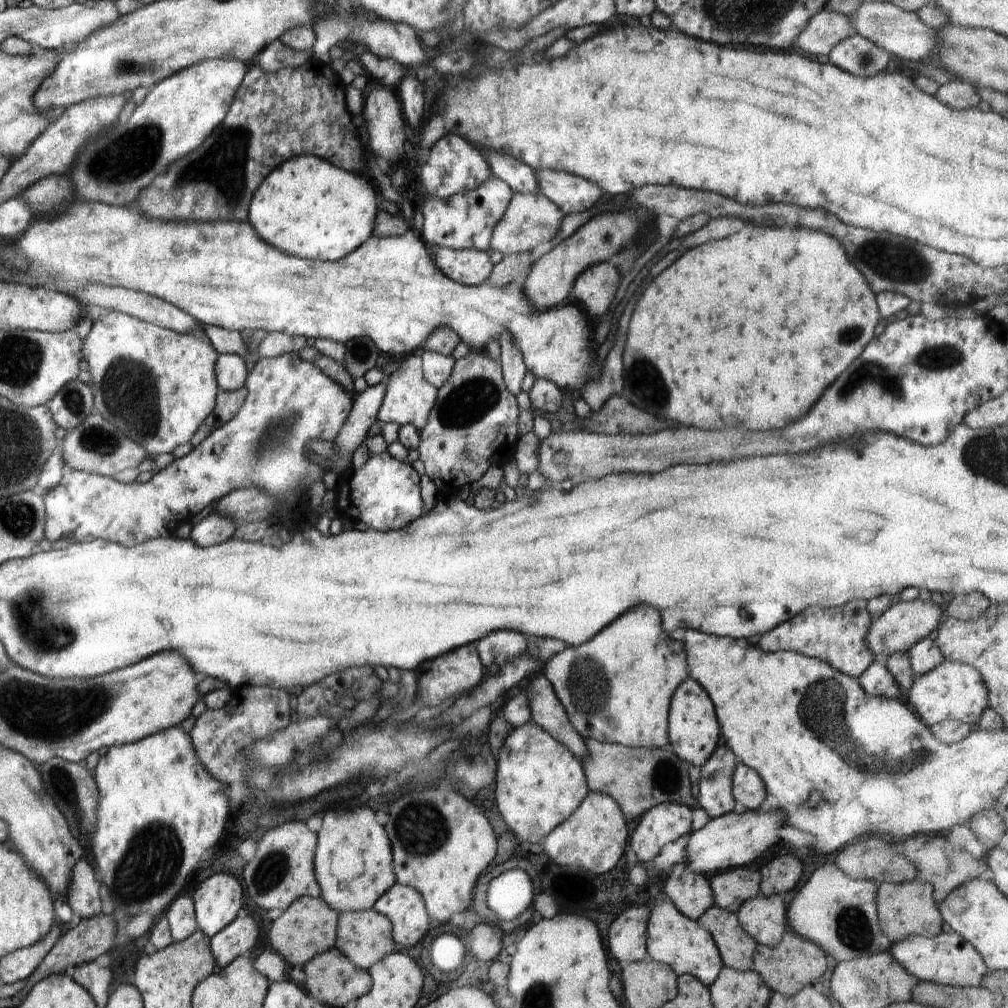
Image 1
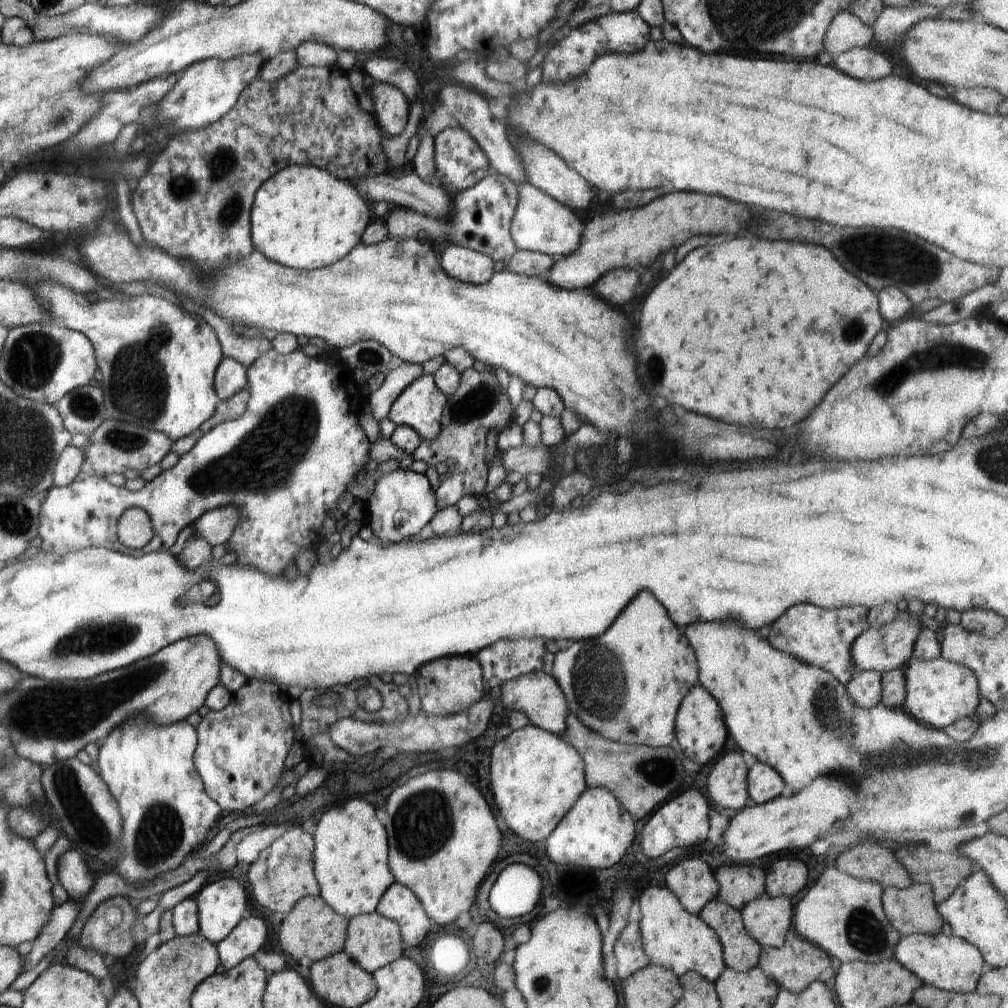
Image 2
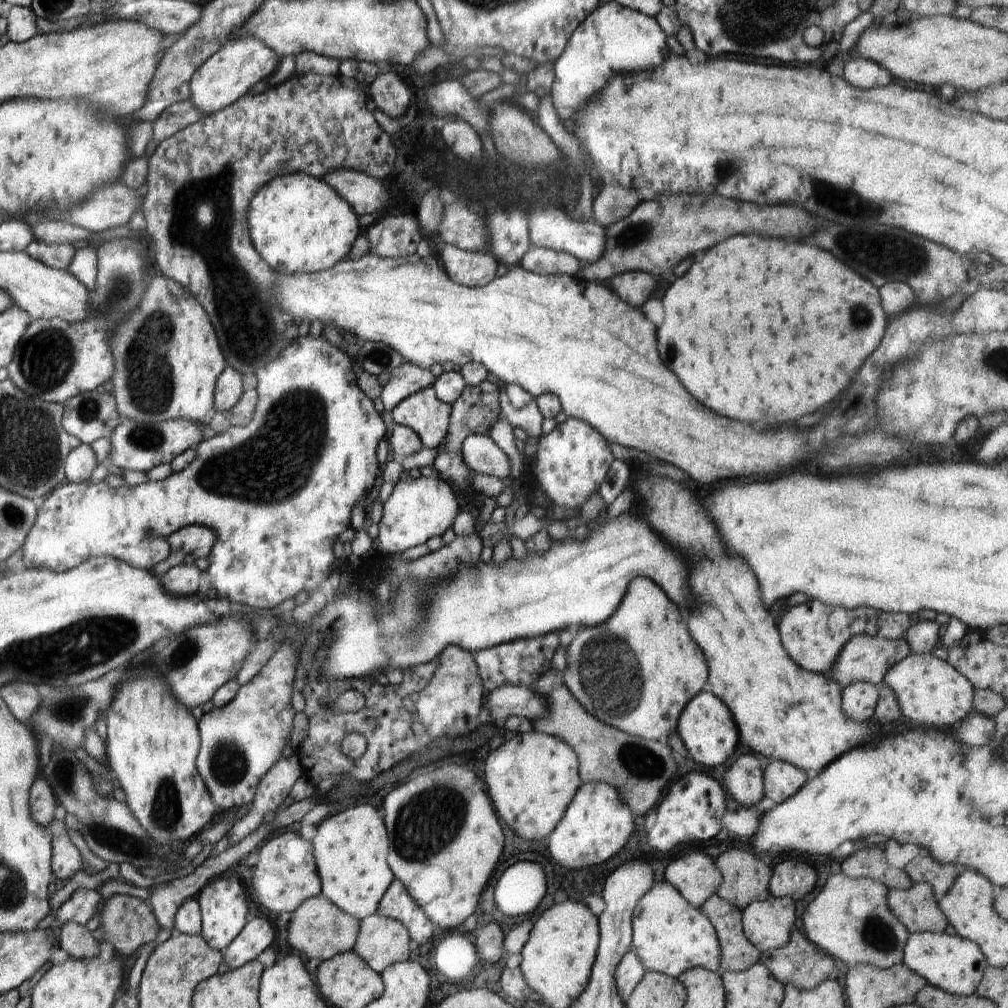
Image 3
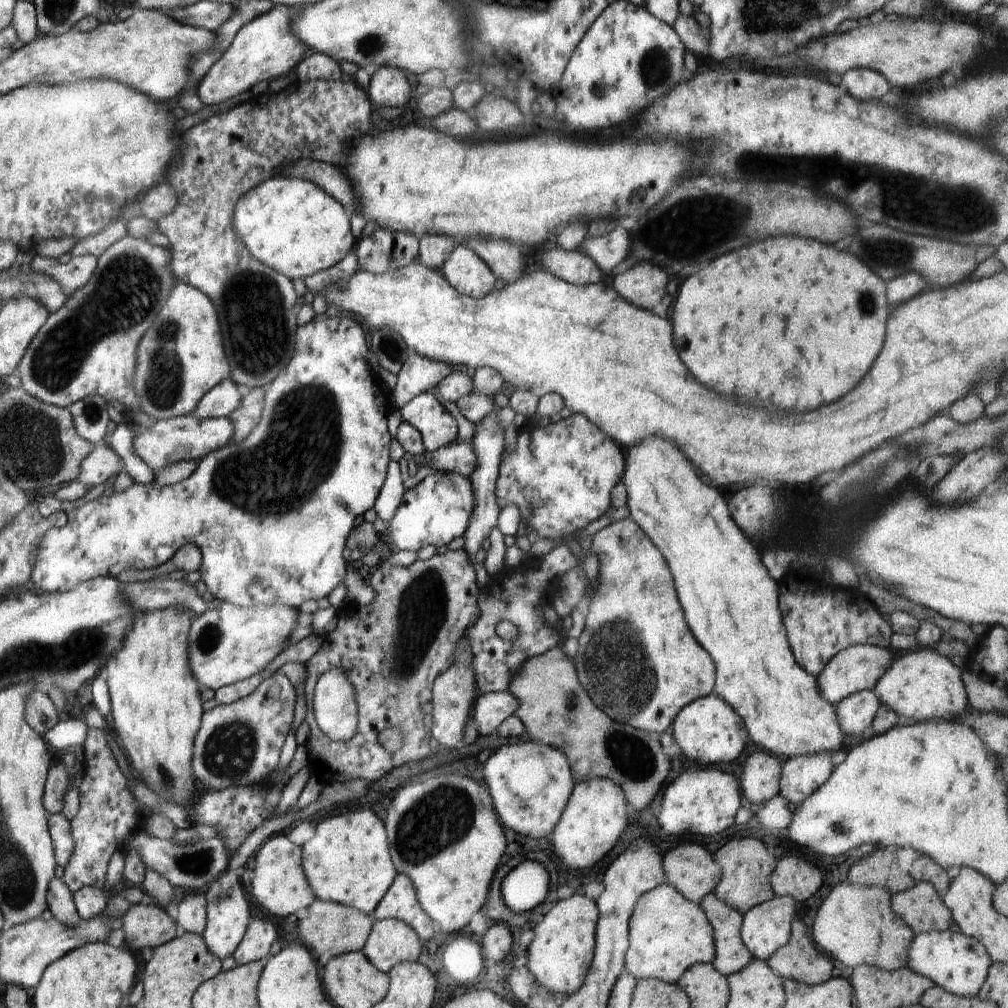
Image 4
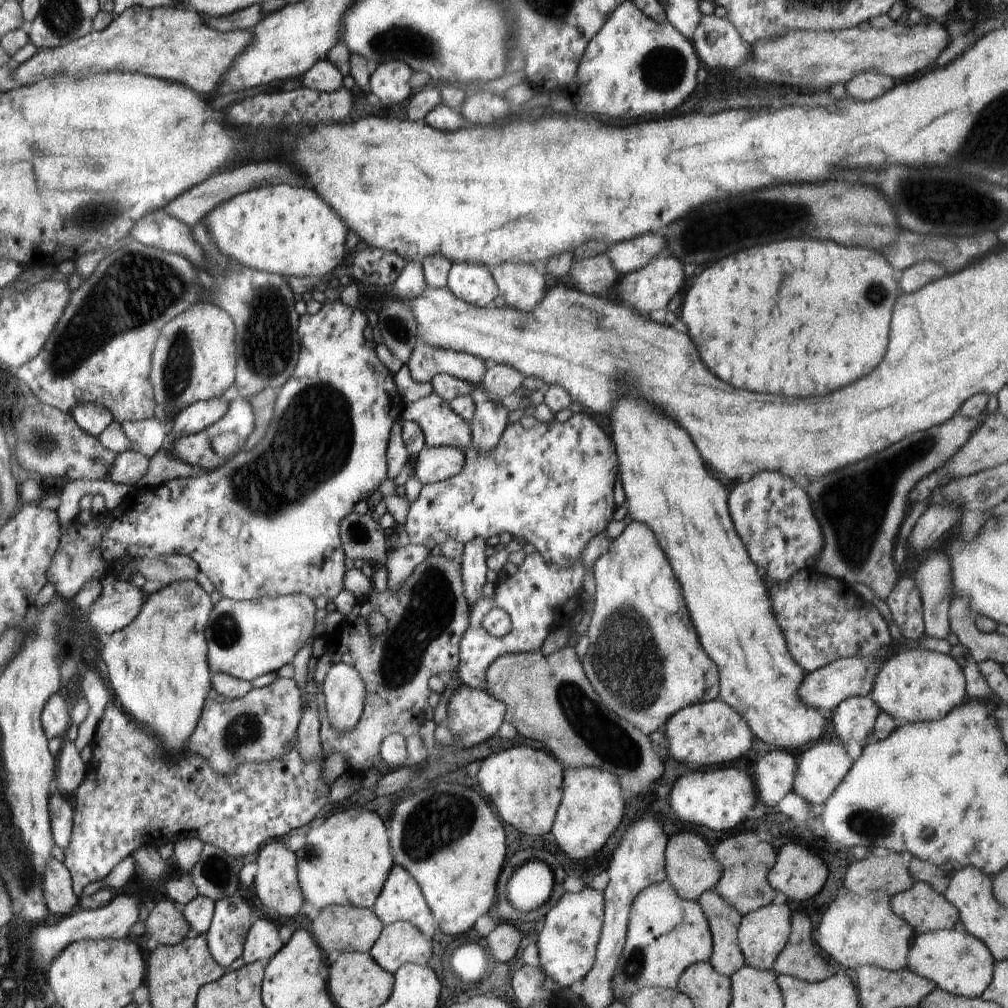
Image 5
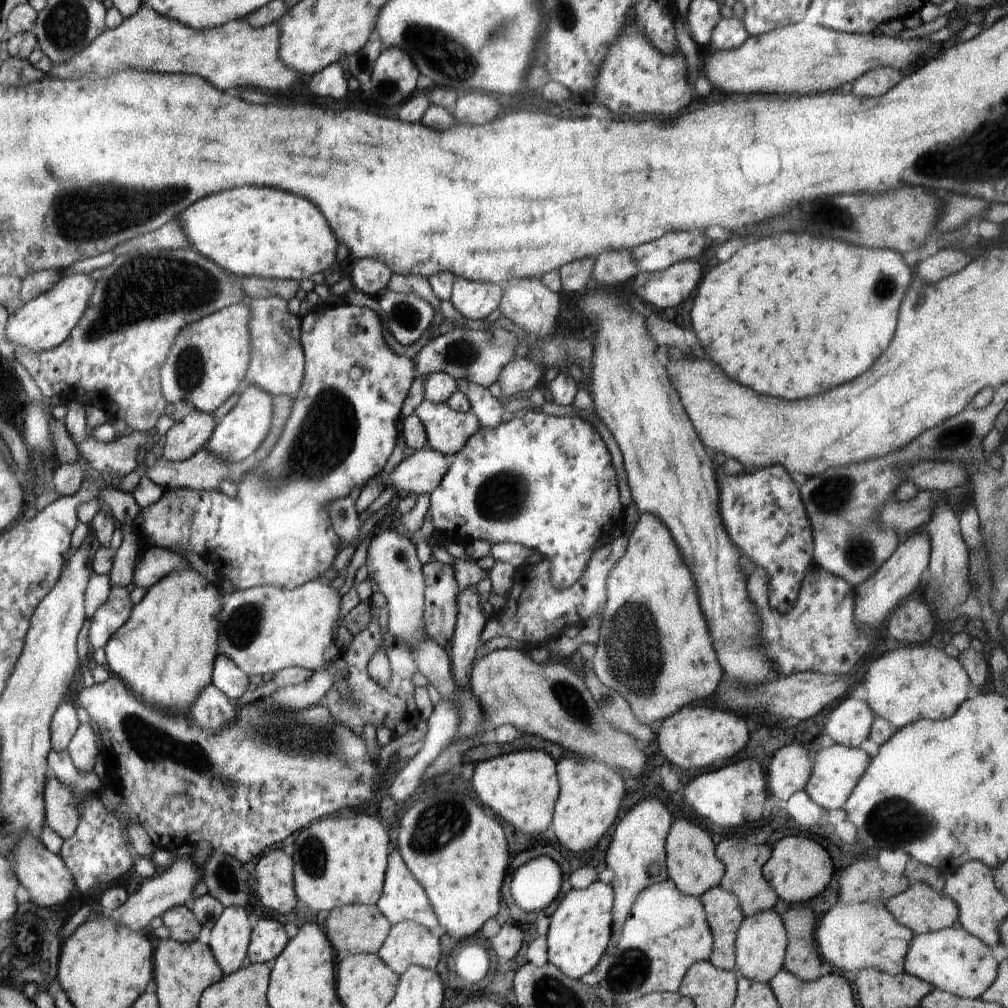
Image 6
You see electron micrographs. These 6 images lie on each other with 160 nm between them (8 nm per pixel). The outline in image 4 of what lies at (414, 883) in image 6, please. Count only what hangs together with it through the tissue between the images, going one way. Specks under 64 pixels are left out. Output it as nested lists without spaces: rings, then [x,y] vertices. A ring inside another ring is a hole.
[[[397,873],[372,916],[374,920],[396,919],[405,922],[415,930],[424,944],[434,936],[437,929],[436,924],[421,907],[412,881],[402,873]]]

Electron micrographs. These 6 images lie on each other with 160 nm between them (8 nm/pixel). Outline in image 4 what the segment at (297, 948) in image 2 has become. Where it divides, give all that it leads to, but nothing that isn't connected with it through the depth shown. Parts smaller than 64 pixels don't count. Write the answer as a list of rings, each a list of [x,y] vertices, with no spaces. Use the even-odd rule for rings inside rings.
[[[316,899],[309,906],[309,916],[299,922],[299,942],[302,942],[310,952],[315,951],[319,955],[331,952],[335,957],[360,951],[364,948],[373,924],[373,916],[364,914],[360,909]]]

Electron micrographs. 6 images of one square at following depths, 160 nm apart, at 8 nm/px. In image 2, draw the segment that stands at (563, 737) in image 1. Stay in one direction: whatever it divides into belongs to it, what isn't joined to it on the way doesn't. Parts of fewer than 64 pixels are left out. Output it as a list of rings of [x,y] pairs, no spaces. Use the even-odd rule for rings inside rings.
[[[536,671],[506,681],[501,687],[501,701],[511,711],[523,712],[529,722],[542,730],[560,736],[566,730],[566,717],[569,713],[567,702],[556,679],[545,671]]]

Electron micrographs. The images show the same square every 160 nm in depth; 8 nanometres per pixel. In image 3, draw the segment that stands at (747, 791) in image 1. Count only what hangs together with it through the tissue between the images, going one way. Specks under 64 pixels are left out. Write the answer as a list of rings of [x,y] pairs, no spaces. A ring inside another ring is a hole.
[[[774,760],[762,770],[764,796],[772,799],[778,805],[801,790],[806,784],[806,778],[804,770],[794,768],[792,764],[782,762],[782,760]]]

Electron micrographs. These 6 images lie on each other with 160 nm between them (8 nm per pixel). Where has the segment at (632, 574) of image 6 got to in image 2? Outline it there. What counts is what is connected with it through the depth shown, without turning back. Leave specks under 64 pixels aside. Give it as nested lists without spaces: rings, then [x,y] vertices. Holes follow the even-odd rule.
[[[644,590],[624,607],[610,628],[600,636],[573,641],[568,648],[558,652],[550,675],[563,690],[569,712],[575,714],[588,728],[612,741],[670,747],[675,738],[675,720],[680,703],[698,682],[698,666],[694,650],[690,648],[684,634],[680,634],[654,594]]]

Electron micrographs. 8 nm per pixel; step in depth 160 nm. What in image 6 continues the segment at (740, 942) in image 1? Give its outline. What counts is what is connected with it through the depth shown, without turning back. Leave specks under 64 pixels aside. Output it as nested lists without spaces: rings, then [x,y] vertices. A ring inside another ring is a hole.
[[[718,886],[708,889],[699,899],[713,934],[713,951],[709,961],[716,968],[734,971],[735,940],[744,917],[738,897]]]

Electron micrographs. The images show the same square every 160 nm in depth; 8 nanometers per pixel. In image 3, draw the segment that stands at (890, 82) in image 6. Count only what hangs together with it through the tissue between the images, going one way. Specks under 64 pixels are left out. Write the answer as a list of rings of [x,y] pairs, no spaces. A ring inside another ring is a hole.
[[[855,56],[844,62],[844,80],[856,88],[882,88],[892,79],[888,70],[872,60]]]

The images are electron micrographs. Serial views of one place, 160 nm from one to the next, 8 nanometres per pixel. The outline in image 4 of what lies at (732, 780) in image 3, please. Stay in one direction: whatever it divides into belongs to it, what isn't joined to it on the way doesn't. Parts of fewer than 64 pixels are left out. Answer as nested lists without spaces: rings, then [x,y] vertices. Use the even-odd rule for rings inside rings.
[[[754,752],[740,776],[742,794],[752,804],[768,802],[779,793],[782,763],[766,752]]]

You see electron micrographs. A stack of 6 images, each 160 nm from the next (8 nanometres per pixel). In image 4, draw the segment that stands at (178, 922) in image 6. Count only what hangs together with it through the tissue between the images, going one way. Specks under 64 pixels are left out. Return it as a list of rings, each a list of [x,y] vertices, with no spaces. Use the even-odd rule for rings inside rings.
[[[151,902],[150,905],[139,903],[132,907],[123,919],[126,932],[124,944],[132,948],[154,949],[176,937],[176,922],[173,913]]]

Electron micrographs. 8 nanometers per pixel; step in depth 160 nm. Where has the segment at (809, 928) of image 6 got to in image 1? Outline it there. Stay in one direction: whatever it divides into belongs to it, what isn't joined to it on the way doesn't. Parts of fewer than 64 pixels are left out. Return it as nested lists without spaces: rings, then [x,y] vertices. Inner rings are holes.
[[[787,930],[775,948],[756,944],[753,957],[753,971],[761,978],[773,993],[790,997],[796,995],[807,985],[813,984],[826,972],[827,955],[815,943],[800,937],[797,933]]]

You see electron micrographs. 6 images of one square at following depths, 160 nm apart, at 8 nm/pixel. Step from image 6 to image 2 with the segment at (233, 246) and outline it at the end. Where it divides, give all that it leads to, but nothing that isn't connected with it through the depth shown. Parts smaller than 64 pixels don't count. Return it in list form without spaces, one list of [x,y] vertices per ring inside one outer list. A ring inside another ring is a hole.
[[[311,165],[286,166],[274,174],[255,195],[251,209],[251,240],[255,250],[266,258],[299,270],[315,270],[331,266],[345,258],[361,243],[370,223],[368,200],[360,196],[352,183]]]

